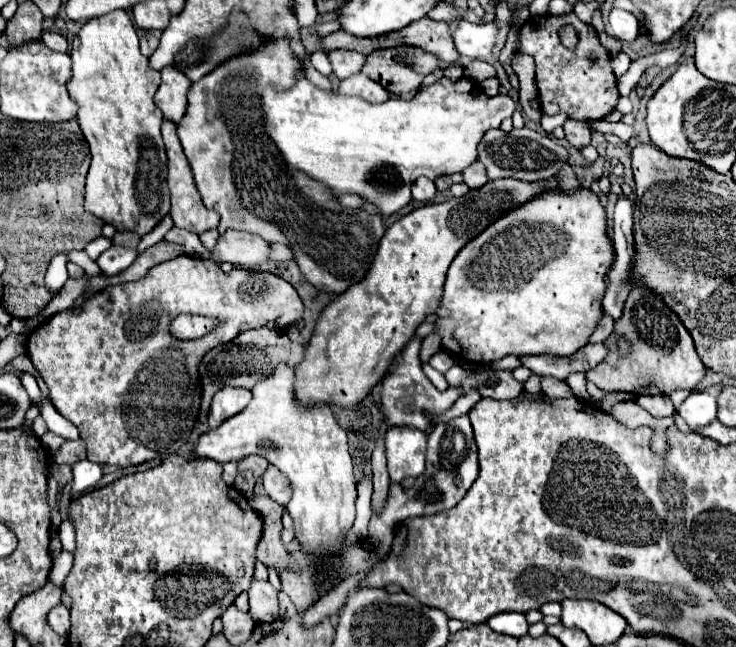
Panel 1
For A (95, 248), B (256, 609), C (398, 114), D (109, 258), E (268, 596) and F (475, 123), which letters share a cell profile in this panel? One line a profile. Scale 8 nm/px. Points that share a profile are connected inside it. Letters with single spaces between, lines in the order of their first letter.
A
B E
C F
D

